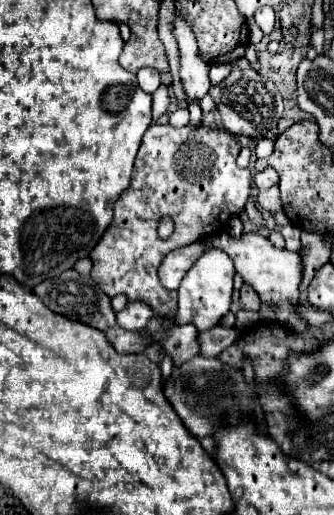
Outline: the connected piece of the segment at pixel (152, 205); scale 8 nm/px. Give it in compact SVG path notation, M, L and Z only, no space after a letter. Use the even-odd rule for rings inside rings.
M151 124L149 130L143 136L139 154L135 158L133 166L133 178L131 186L127 188L127 194L123 192L117 202L115 202L115 214L113 222L97 242L97 246L91 250L89 258L93 262L91 278L97 282L97 286L107 294L107 296L117 296L119 294L119 280L123 280L123 292L135 292L139 296L155 296L161 290L159 284L158 268L165 254L175 248L175 246L185 246L189 242L207 238L209 234L221 230L229 216L239 216L245 202L249 200L251 192L251 172L243 170L235 164L235 158L241 150L241 144L235 140L235 136L217 126L183 126L183 128L173 128L173 126L161 126L161 124ZM163 216L169 216L173 222L177 222L177 230L165 240L157 236L157 226Z

